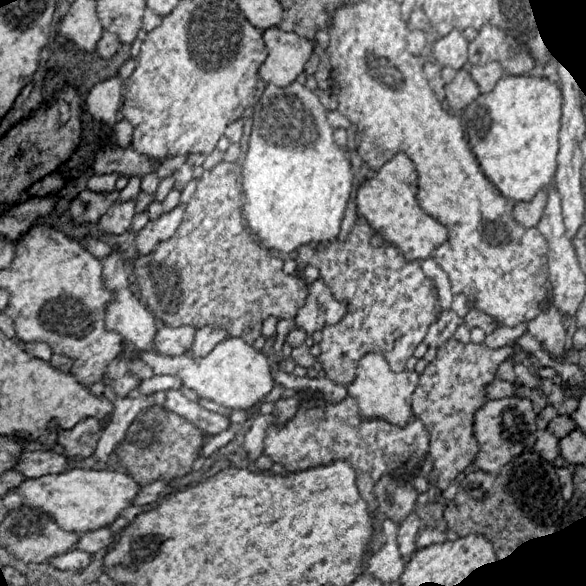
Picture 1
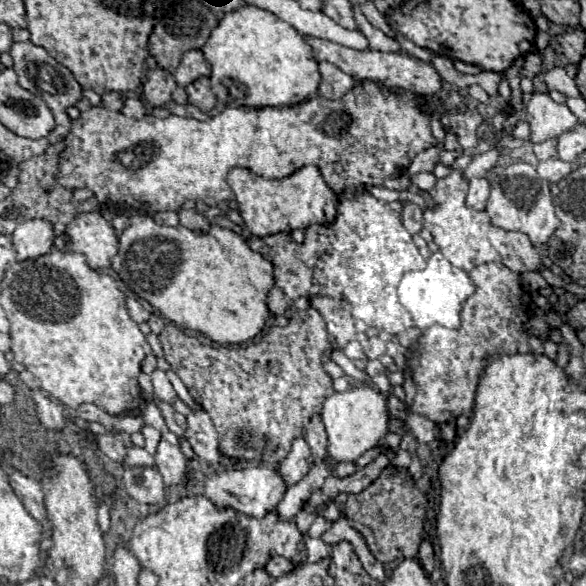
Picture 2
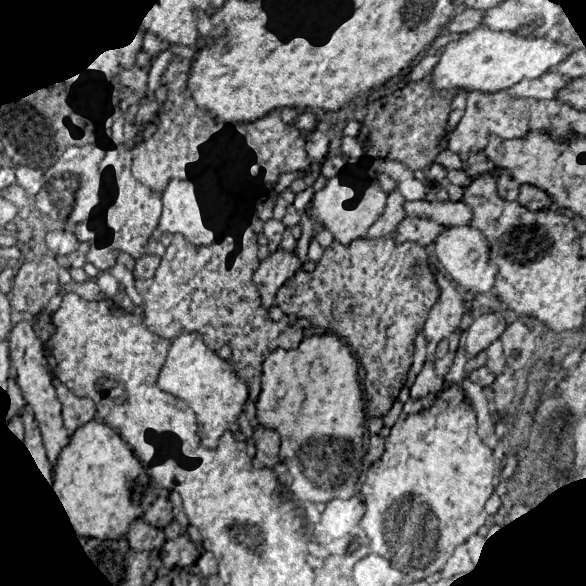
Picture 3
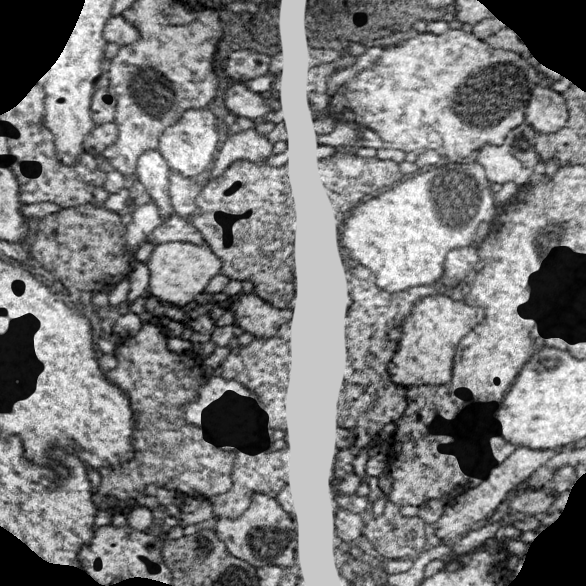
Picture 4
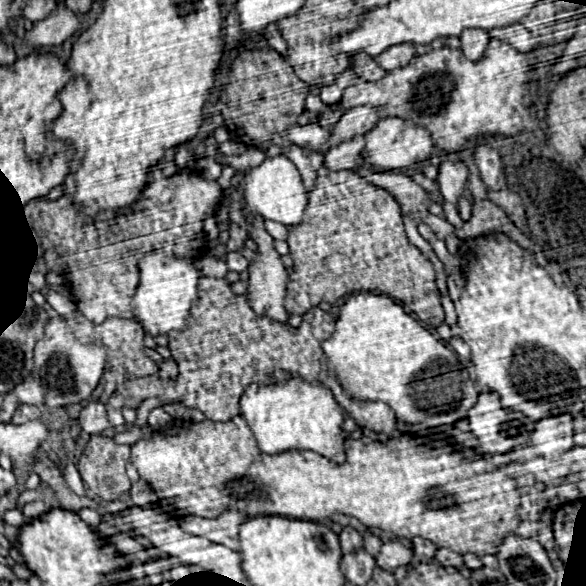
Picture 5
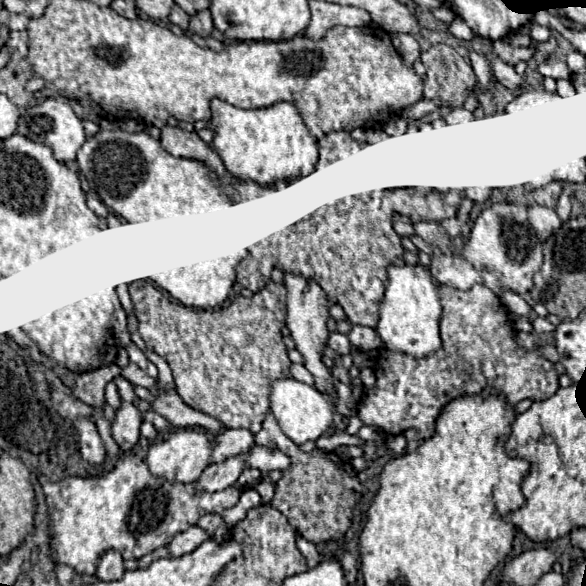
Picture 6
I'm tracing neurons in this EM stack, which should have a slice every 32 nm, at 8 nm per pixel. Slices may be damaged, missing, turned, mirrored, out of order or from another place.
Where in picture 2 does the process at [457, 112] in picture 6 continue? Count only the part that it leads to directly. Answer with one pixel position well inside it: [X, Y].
[483, 162]

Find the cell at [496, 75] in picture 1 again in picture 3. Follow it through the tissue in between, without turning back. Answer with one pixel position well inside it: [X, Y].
[141, 535]

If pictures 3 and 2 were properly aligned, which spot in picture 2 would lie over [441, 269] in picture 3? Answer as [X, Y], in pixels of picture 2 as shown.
[249, 465]

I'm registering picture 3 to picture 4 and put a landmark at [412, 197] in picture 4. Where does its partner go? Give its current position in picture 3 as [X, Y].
[345, 418]

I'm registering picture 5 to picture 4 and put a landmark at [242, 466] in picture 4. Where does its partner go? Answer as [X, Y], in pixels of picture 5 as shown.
[121, 327]

